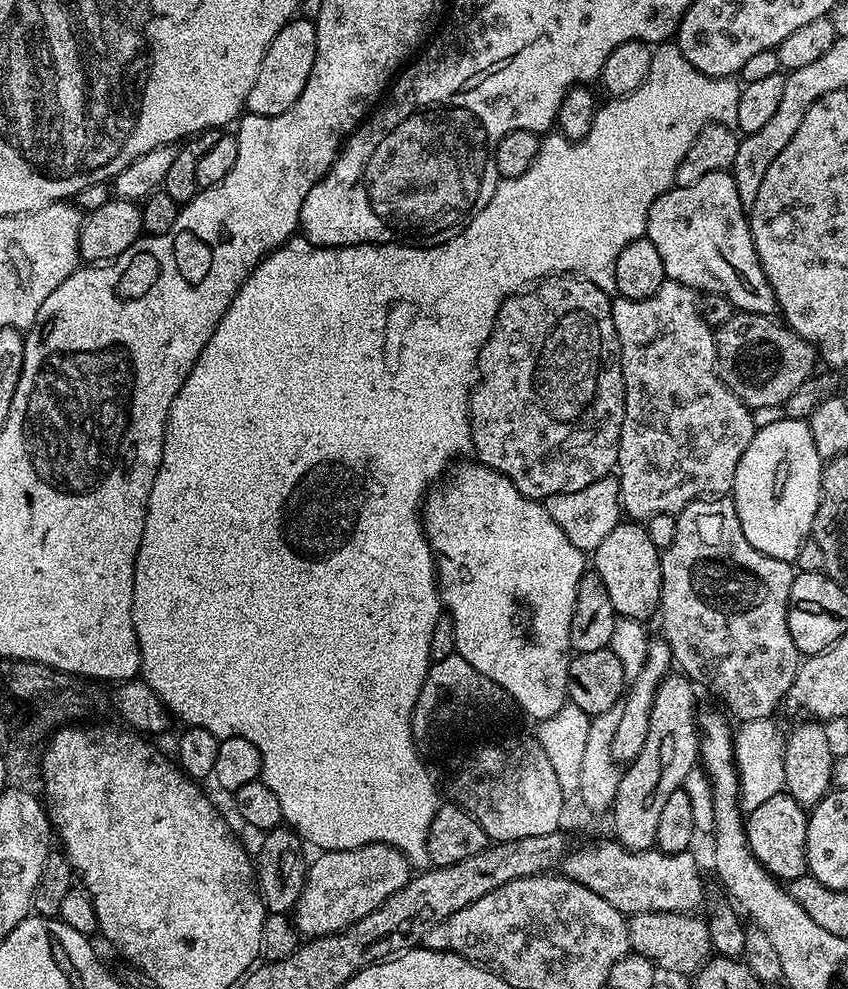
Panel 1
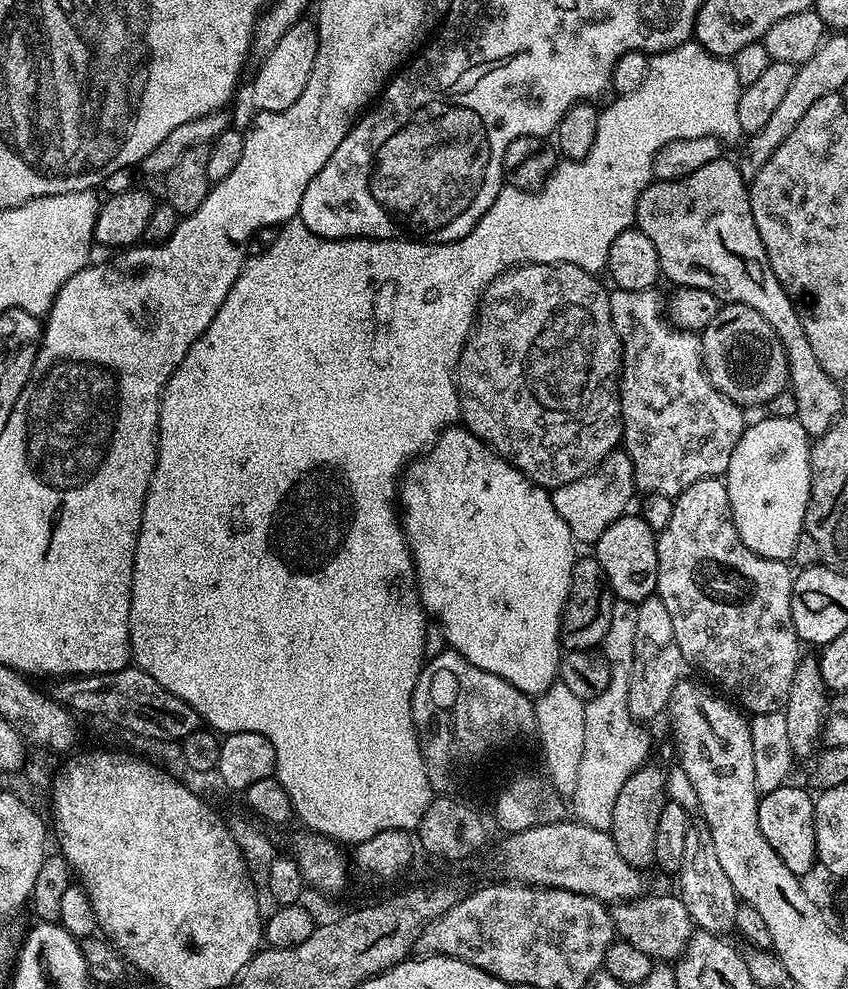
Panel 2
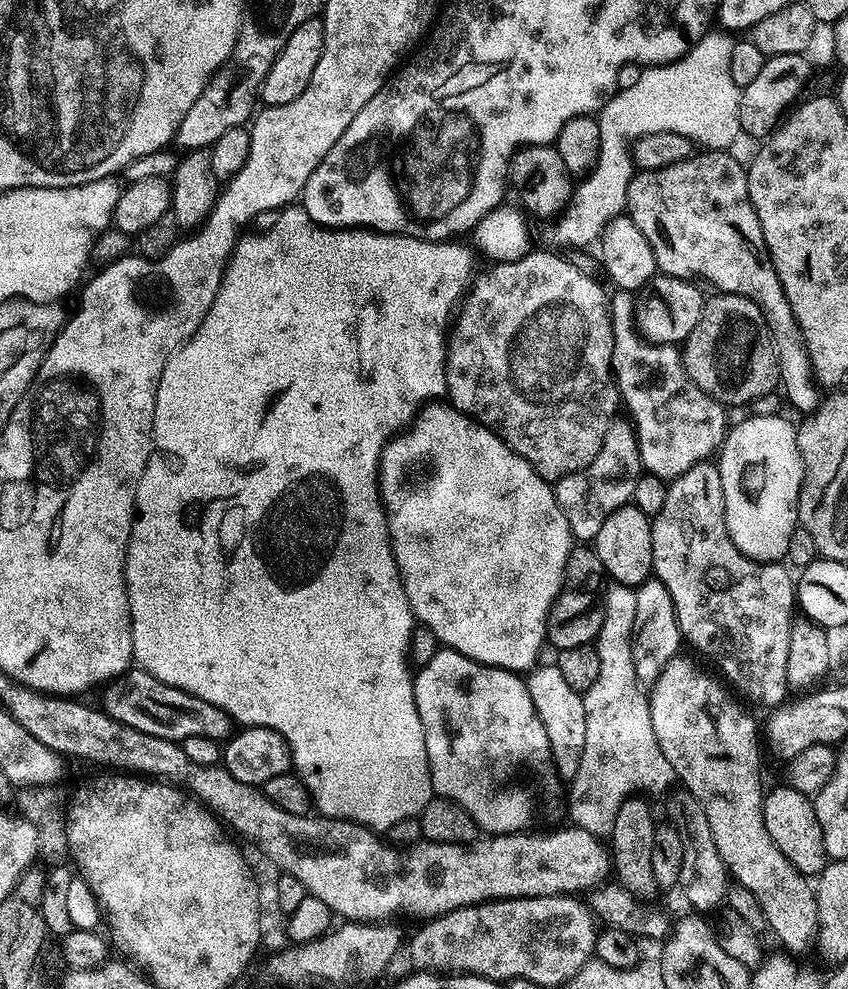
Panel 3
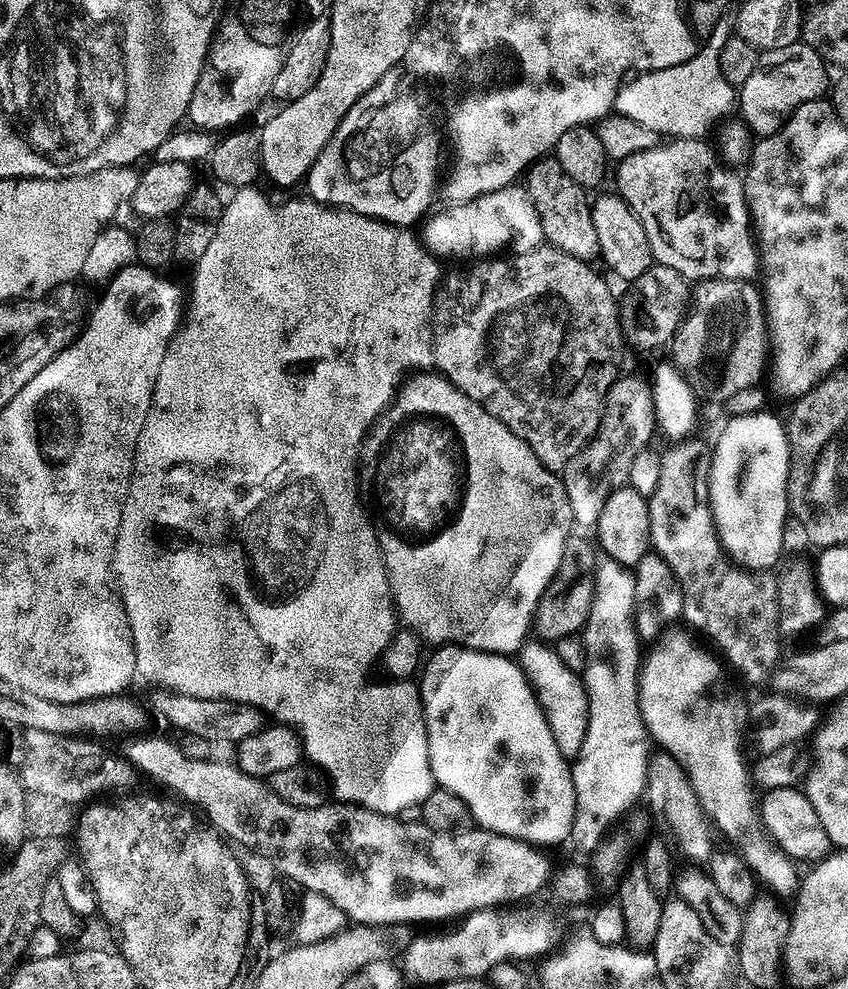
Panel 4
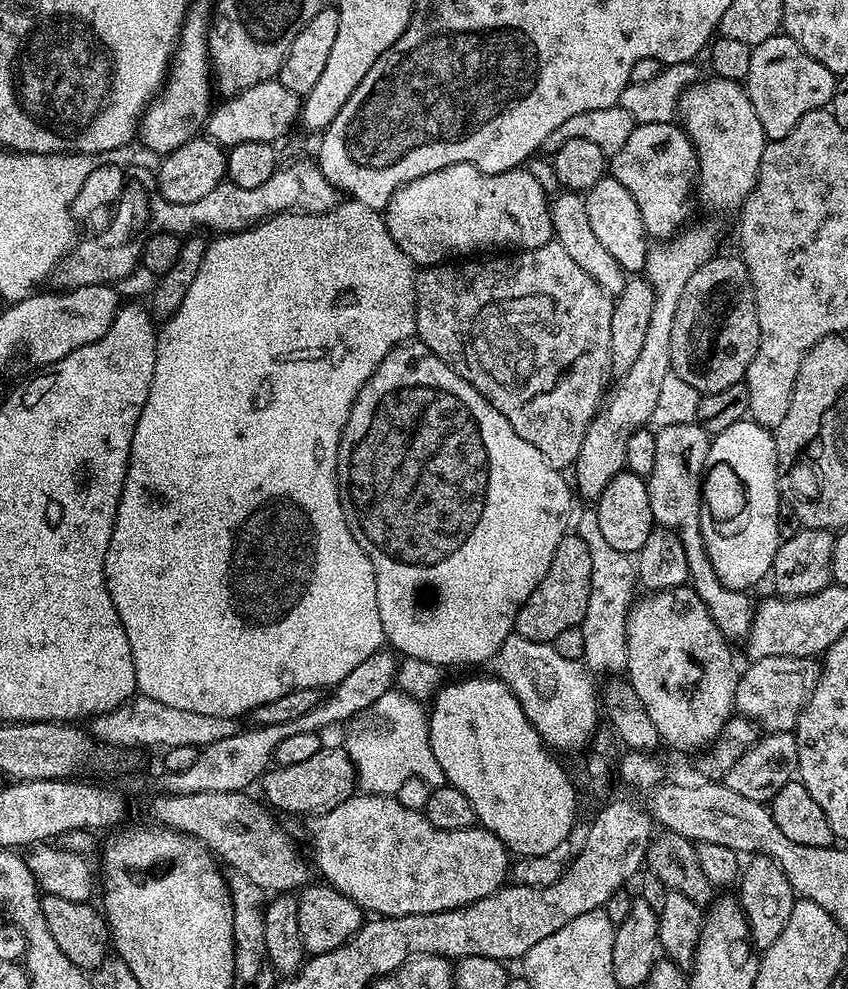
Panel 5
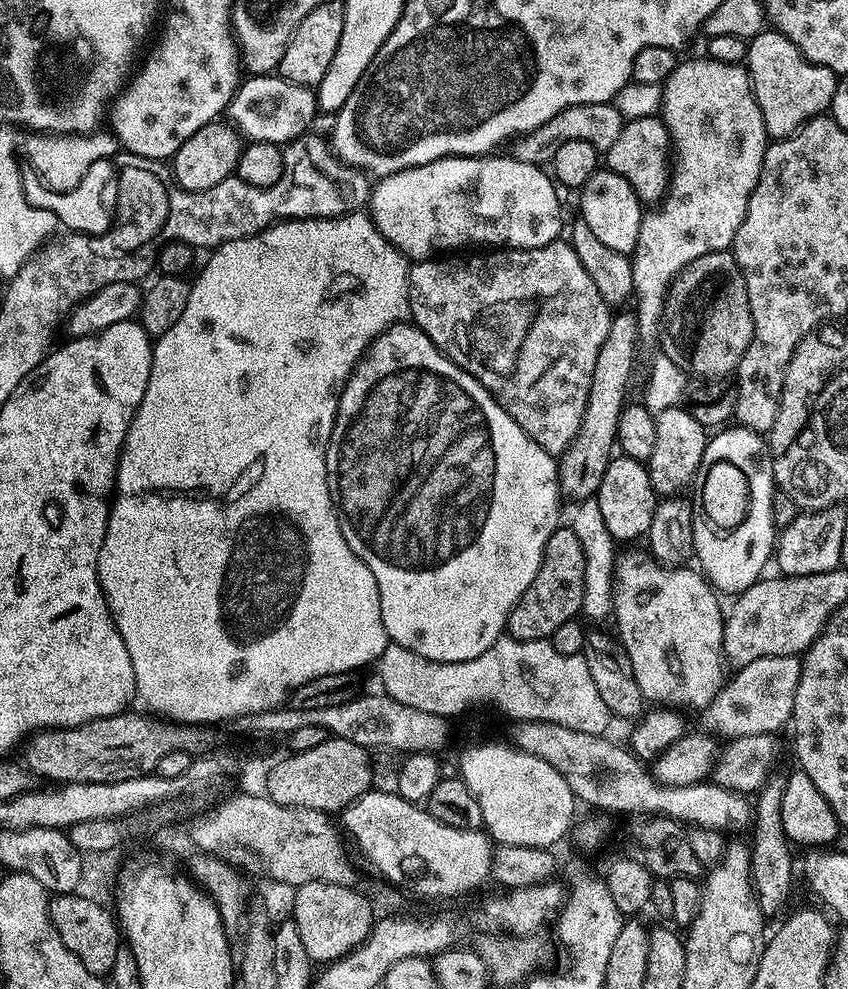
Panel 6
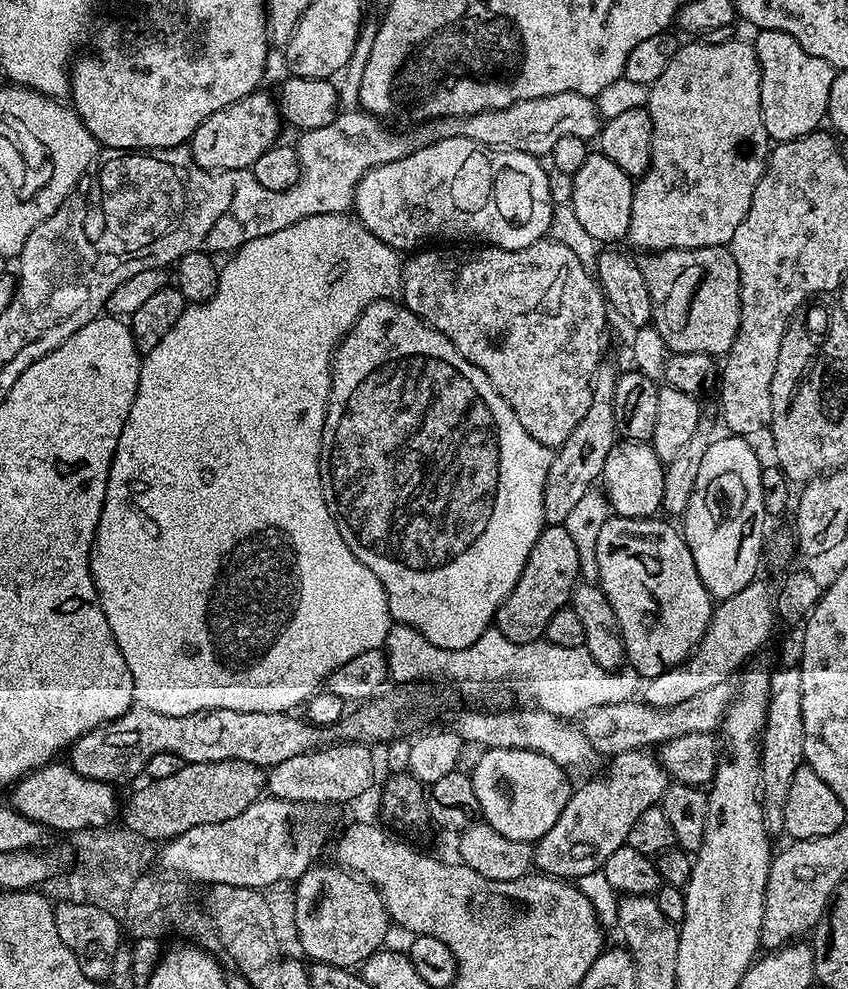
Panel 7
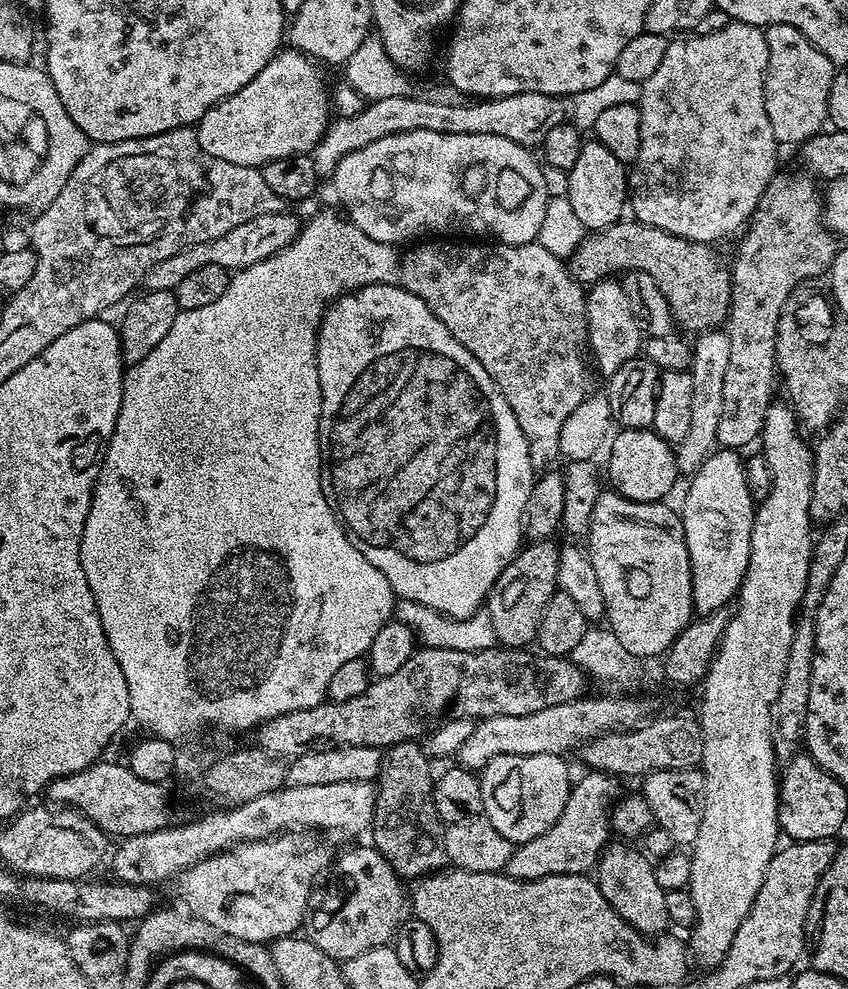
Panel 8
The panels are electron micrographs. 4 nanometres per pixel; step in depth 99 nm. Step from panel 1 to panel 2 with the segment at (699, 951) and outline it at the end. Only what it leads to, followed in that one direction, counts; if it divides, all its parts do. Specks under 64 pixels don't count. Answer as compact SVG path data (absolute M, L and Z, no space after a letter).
M645 894L635 900L622 900L610 908L615 935L621 941L628 941L634 950L642 950L653 962L675 962L686 950L694 925L686 906L679 895L651 896Z

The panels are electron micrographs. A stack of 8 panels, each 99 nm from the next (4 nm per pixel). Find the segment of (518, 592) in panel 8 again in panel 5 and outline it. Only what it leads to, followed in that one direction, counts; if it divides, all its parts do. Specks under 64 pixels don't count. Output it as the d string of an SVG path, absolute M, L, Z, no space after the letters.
M565 534L558 542L558 550L554 550L550 570L518 610L515 635L530 642L551 644L562 630L579 628L586 618L586 602L590 602L590 550L580 536Z

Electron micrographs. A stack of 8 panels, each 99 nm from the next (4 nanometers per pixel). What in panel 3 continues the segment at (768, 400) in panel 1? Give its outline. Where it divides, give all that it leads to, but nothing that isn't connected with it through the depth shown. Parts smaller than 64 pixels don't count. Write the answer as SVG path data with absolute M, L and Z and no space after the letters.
M716 292L705 299L700 321L683 342L682 355L686 374L706 395L713 396L725 406L751 405L753 400L762 398L762 394L776 392L780 384L776 343L772 341L772 332L764 321L764 311L750 298L736 292Z

